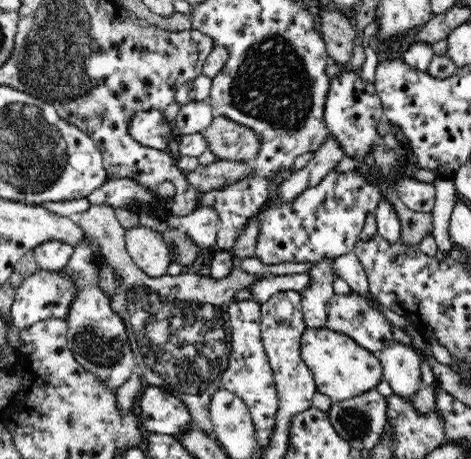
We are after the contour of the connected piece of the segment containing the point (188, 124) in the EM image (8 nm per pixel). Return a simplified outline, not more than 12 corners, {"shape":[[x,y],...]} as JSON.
{"shape":[[209,99],[179,108],[172,126],[181,135],[201,133],[213,121]]}

